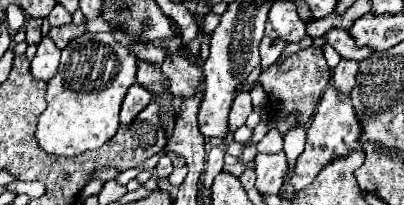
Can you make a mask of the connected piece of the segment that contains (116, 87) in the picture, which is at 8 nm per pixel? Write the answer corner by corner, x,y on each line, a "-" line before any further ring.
84,33
62,51
60,69
48,81
48,107
38,119
36,141
46,153
74,157
102,147
118,129
118,113
128,87
136,81
136,57
112,33

